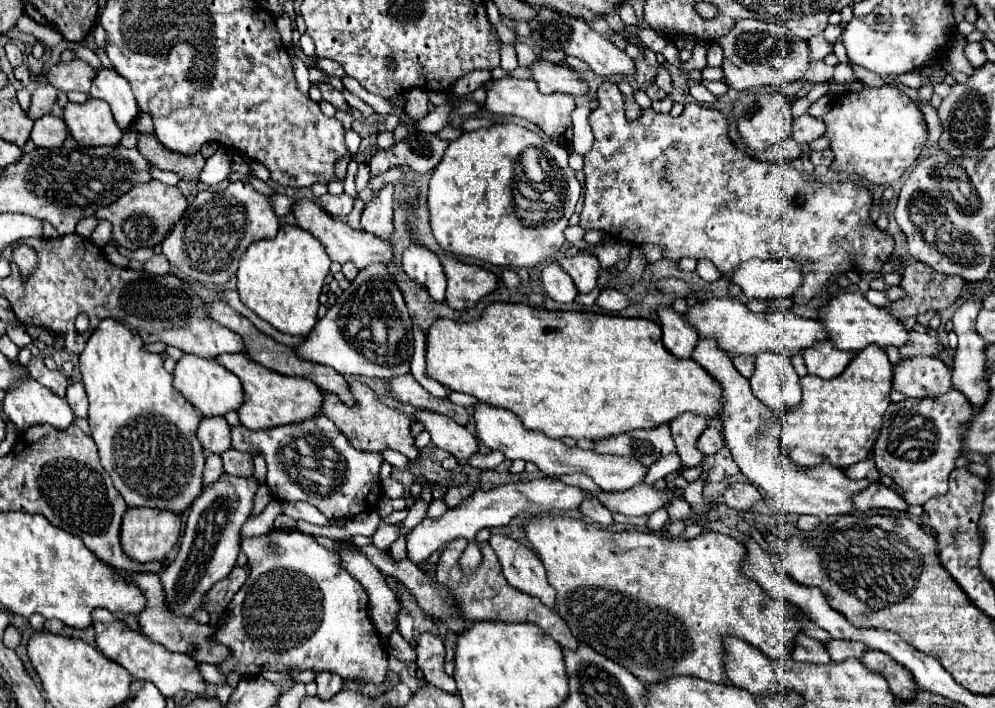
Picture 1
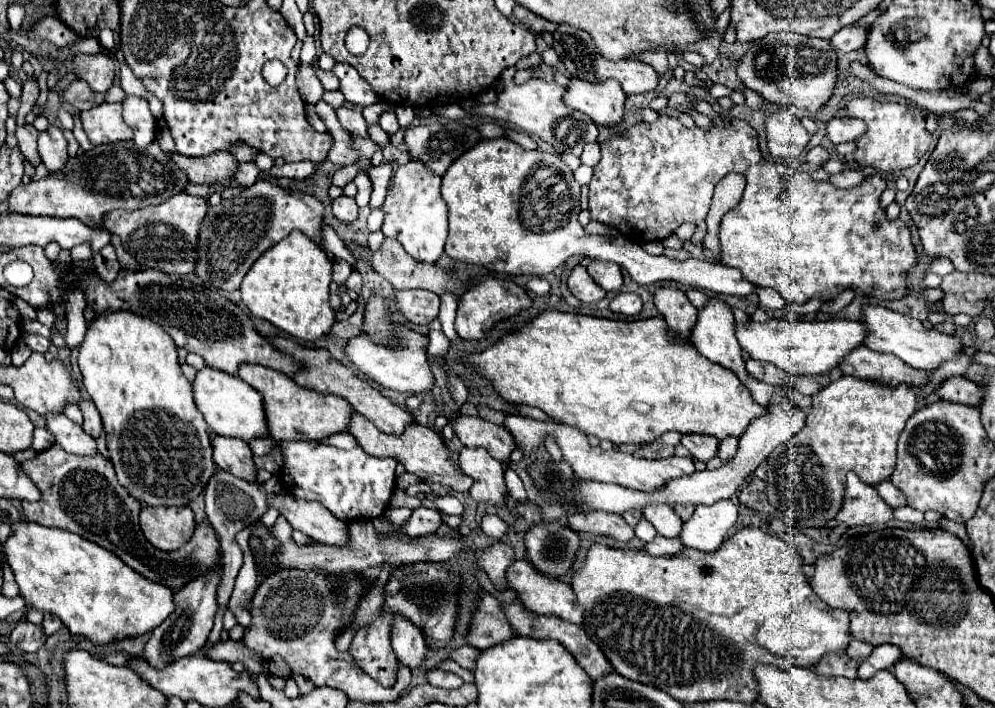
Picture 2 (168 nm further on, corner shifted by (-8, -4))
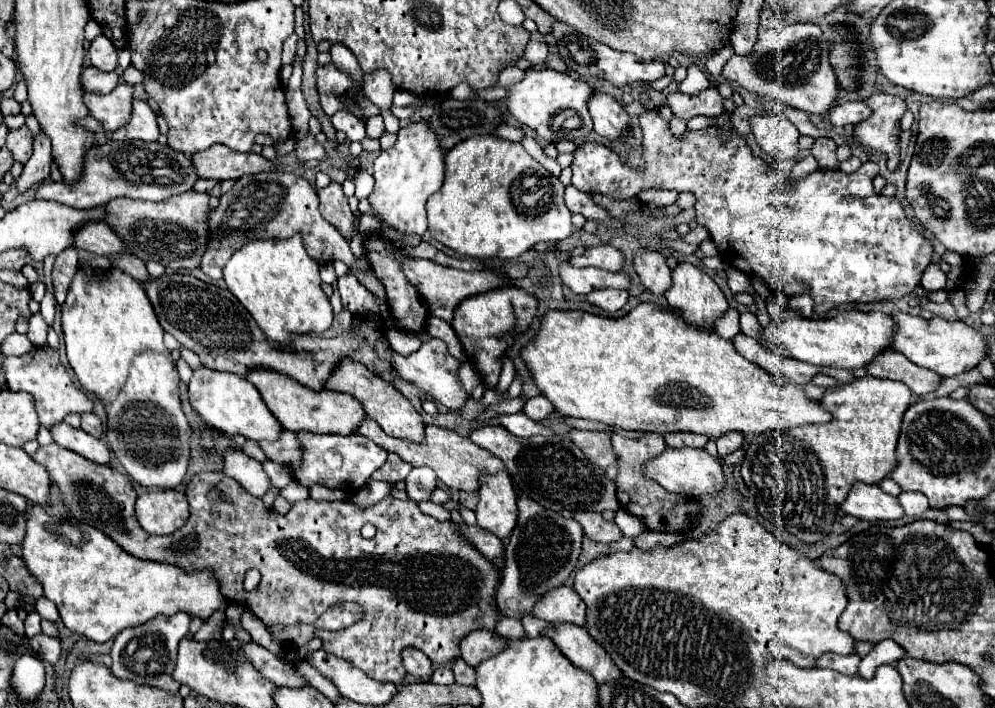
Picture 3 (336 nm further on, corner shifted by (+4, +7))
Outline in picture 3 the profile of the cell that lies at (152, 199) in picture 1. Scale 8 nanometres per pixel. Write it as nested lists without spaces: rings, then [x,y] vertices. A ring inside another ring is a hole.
[[[188,190],[186,194],[176,194],[166,202],[114,198],[106,204],[106,210],[110,210],[106,224],[118,234],[118,238],[122,238],[122,242],[126,242],[126,250],[132,256],[138,256],[144,262],[160,262],[170,270],[192,270],[200,266],[200,258],[208,244],[208,194]]]

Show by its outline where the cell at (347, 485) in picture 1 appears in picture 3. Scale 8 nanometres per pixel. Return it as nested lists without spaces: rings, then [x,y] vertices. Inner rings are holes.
[[[296,432],[296,440],[300,442],[300,462],[290,464],[290,472],[294,480],[306,488],[320,484],[326,488],[338,488],[346,494],[354,494],[370,480],[374,470],[378,470],[388,456],[386,450],[382,450],[372,440],[360,434],[322,436],[322,434],[310,434],[310,432]]]

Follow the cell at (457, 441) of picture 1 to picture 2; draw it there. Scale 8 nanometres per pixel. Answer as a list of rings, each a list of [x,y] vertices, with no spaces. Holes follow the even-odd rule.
[[[462,449],[458,467],[474,479],[470,495],[492,507],[502,507],[508,497],[508,487],[502,475],[502,463],[486,455],[486,449]]]

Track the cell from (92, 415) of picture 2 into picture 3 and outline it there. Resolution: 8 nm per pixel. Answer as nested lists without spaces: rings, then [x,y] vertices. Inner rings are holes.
[[[94,412],[82,414],[82,426],[80,426],[80,428],[82,428],[84,432],[96,436],[96,438],[102,434],[102,422],[100,422],[100,418],[98,418]]]

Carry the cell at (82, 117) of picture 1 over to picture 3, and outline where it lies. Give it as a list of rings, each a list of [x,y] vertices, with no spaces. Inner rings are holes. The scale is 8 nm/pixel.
[[[120,84],[110,94],[84,94],[86,108],[90,116],[96,118],[106,132],[114,132],[126,124],[130,116],[130,102],[132,102],[132,86]]]

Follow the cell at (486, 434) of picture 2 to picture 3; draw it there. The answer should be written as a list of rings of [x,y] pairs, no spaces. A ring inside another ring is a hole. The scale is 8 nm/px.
[[[482,426],[470,432],[468,438],[500,458],[516,488],[544,508],[556,512],[604,512],[620,508],[616,502],[616,484],[608,480],[598,466],[592,466],[590,462],[584,464],[582,452],[568,440],[568,436],[530,436],[520,440],[502,426]]]

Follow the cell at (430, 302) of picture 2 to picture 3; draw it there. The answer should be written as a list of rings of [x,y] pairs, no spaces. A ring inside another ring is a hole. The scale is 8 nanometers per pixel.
[[[258,172],[238,178],[232,190],[220,196],[220,206],[216,210],[210,210],[208,228],[210,228],[210,244],[206,248],[206,254],[202,256],[200,270],[214,280],[222,278],[224,264],[230,260],[232,252],[236,252],[240,246],[252,240],[288,238],[292,236],[292,230],[302,234],[304,248],[316,262],[328,264],[334,260],[342,260],[348,264],[350,270],[354,268],[360,272],[372,270],[366,258],[357,262],[348,242],[330,222],[322,218],[318,210],[316,190],[302,176],[286,172]]]

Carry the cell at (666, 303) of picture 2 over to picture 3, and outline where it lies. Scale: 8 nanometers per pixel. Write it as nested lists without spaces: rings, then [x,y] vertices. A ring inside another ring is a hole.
[[[638,252],[634,260],[634,270],[640,276],[640,282],[656,296],[662,296],[672,282],[670,268],[666,258],[660,252]]]

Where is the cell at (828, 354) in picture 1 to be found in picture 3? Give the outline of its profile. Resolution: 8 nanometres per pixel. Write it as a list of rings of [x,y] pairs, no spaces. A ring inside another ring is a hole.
[[[896,350],[878,352],[874,362],[868,362],[864,368],[870,376],[904,382],[918,396],[936,390],[936,386],[940,384],[940,376],[936,372],[910,362],[906,356],[898,354]]]

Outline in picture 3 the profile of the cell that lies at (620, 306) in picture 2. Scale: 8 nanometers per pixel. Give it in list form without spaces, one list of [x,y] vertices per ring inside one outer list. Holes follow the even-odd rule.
[[[604,288],[604,290],[594,290],[588,294],[588,302],[600,306],[606,312],[616,312],[620,310],[628,300],[626,290],[616,290],[616,288]]]

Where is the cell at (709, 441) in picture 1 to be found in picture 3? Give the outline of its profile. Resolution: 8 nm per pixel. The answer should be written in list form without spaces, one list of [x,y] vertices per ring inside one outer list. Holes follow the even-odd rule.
[[[730,432],[730,434],[722,434],[722,438],[716,438],[716,446],[718,446],[718,456],[728,456],[734,450],[738,450],[744,442],[744,434],[738,432]]]

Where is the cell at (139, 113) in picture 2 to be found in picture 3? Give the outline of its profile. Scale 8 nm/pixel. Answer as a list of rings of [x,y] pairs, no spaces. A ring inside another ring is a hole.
[[[134,98],[130,122],[126,122],[126,126],[118,128],[110,136],[114,140],[148,140],[148,142],[152,142],[158,138],[158,134],[160,134],[158,122],[156,122],[152,108],[148,106],[148,102]]]

